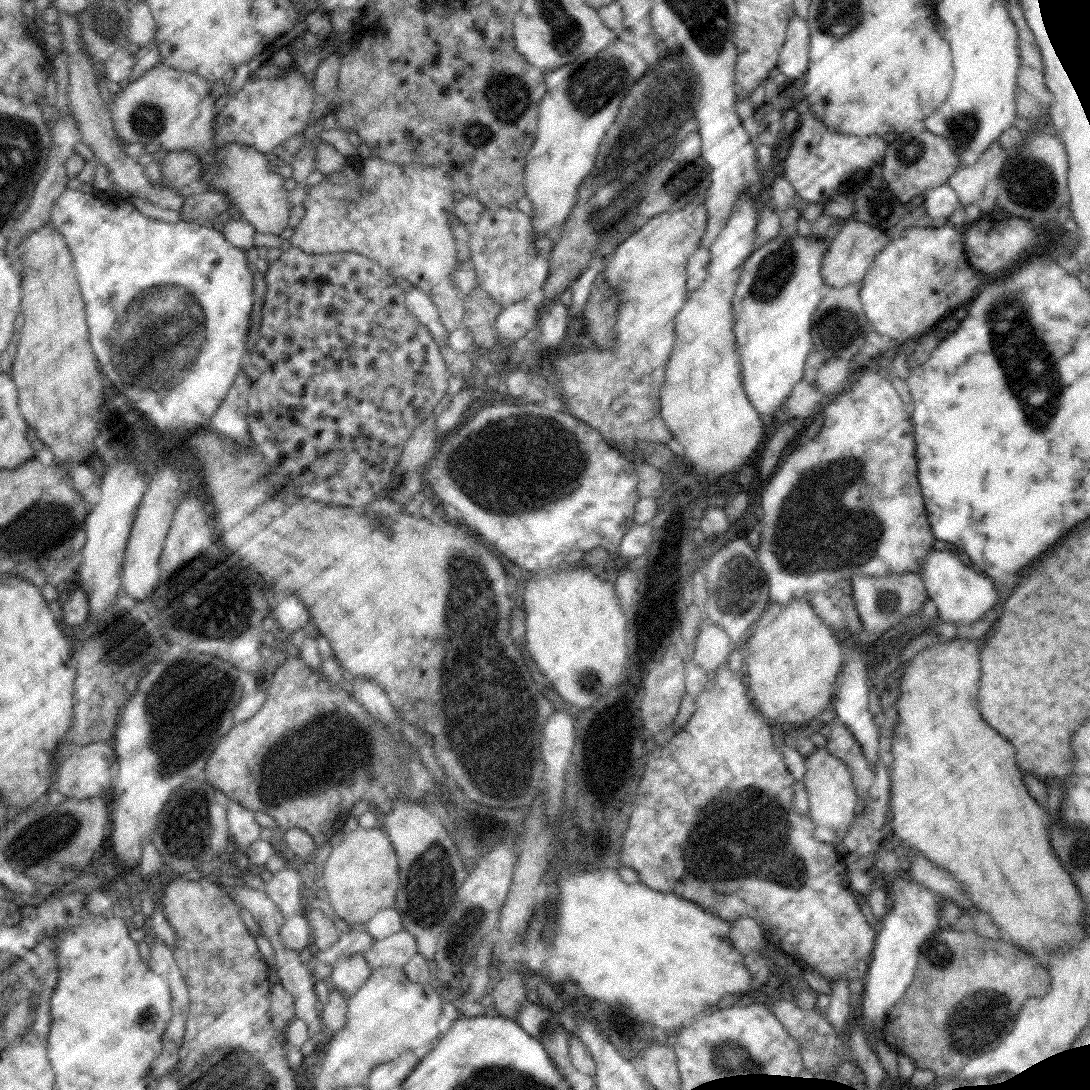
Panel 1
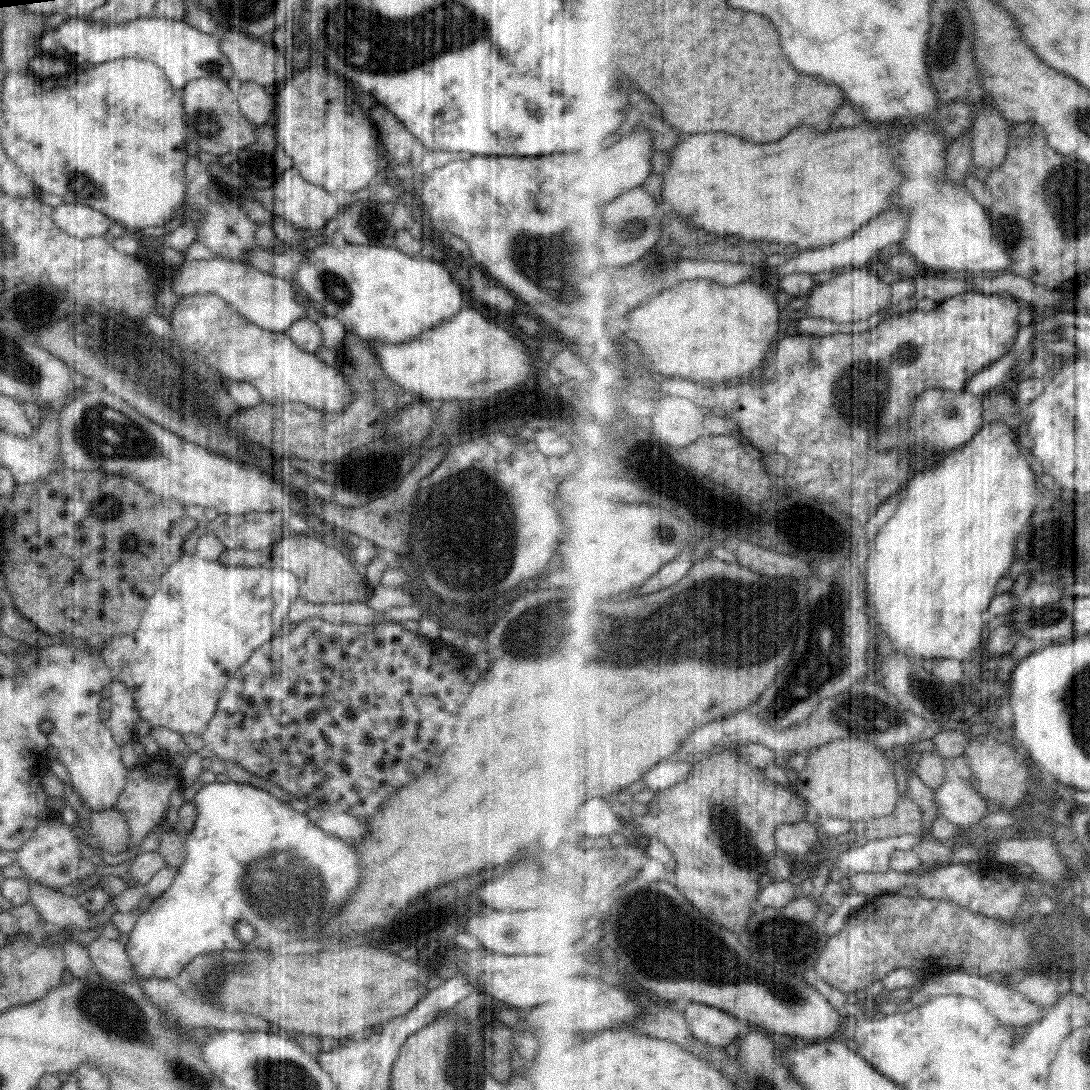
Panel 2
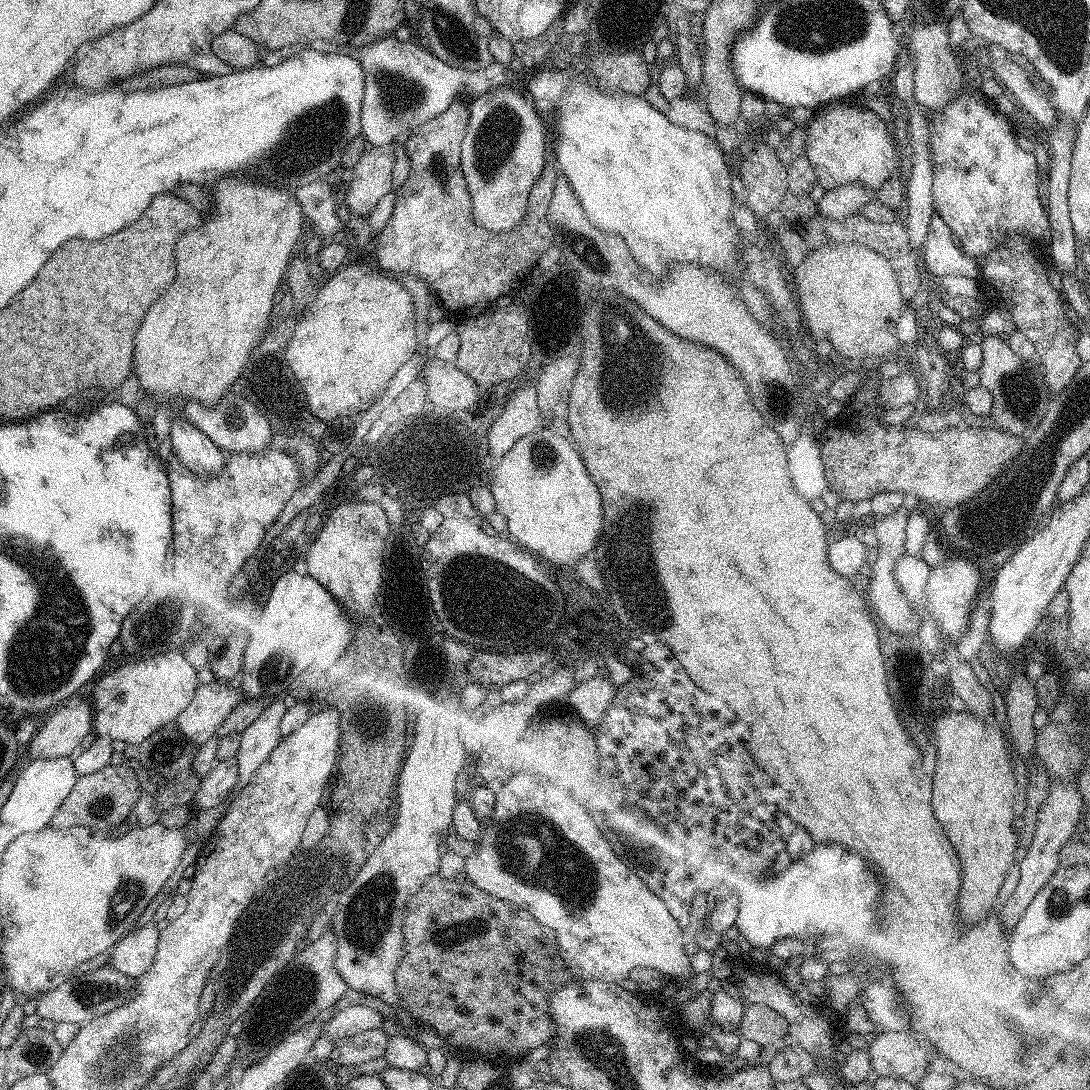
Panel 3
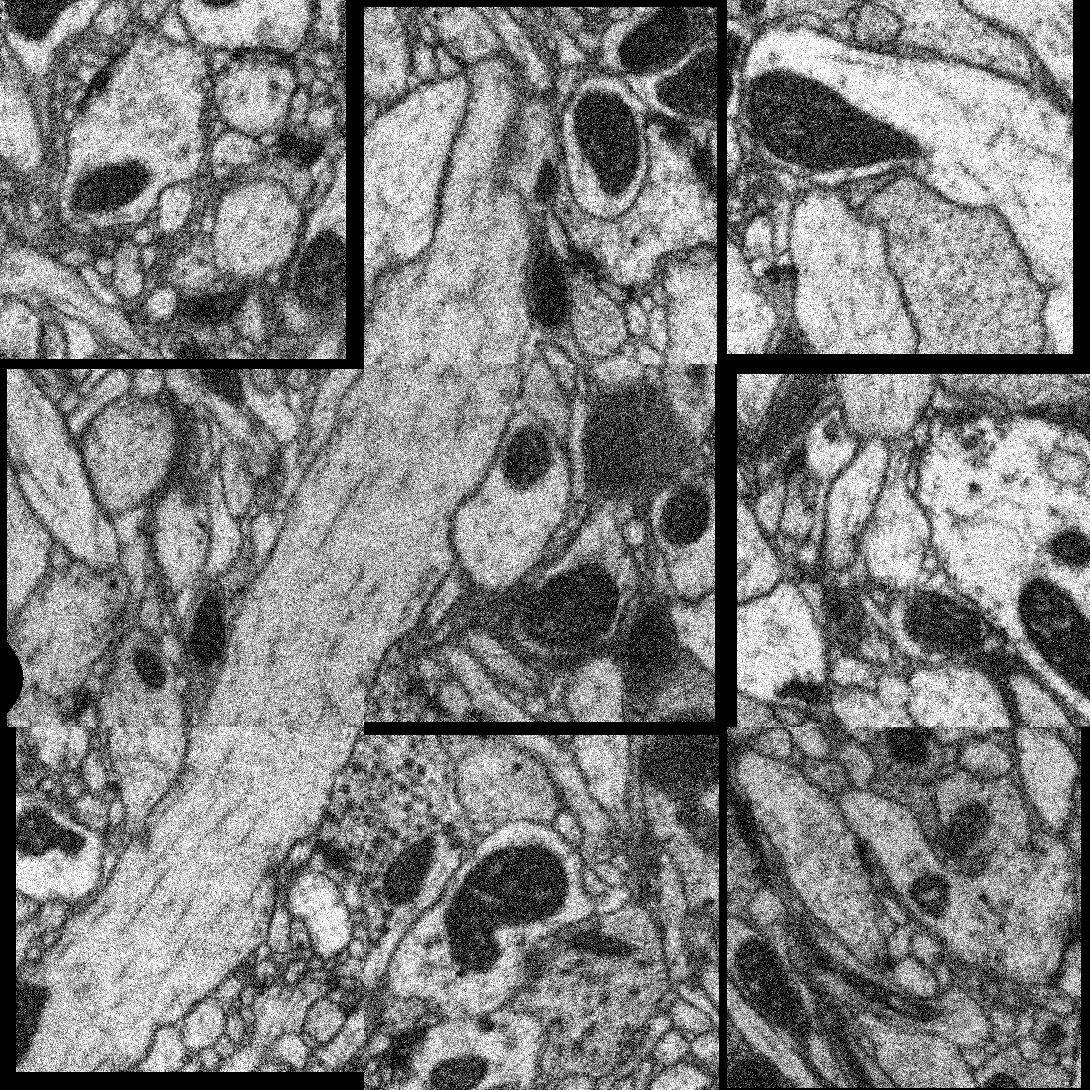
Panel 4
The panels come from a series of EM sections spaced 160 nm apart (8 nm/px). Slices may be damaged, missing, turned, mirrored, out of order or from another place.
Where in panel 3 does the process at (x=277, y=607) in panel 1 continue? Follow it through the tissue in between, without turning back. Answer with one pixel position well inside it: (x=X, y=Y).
(x=846, y=554)

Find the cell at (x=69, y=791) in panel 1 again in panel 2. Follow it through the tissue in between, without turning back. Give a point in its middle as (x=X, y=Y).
(x=709, y=1023)

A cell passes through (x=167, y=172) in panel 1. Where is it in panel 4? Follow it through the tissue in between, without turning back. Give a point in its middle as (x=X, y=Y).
(x=324, y=1023)

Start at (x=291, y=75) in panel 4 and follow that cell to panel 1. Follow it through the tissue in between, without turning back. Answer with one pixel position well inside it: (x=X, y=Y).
(x=350, y=972)

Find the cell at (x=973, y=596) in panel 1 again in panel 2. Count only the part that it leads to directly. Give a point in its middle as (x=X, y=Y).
(x=624, y=168)

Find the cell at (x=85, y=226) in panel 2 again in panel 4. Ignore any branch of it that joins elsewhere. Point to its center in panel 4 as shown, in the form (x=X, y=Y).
(x=910, y=976)

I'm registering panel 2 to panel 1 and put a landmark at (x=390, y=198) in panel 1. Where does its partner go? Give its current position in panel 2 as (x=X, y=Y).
(x=179, y=639)

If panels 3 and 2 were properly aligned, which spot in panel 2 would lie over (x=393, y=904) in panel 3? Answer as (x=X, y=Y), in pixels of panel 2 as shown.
(x=139, y=460)

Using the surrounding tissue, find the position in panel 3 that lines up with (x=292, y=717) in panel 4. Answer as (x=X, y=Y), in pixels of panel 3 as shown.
(x=801, y=708)

